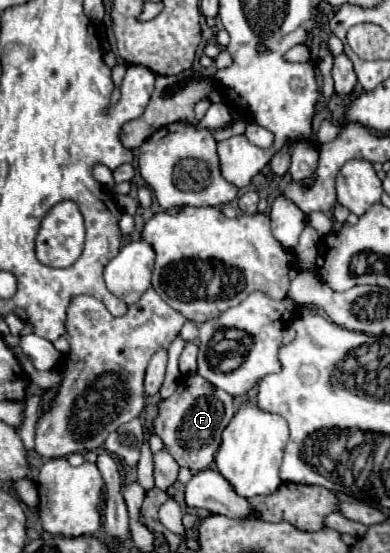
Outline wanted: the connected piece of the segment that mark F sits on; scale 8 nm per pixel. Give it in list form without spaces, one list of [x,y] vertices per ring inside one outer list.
[[[201,375],[181,377],[177,389],[171,397],[161,399],[157,405],[157,417],[153,421],[153,433],[161,437],[165,451],[181,465],[189,467],[193,473],[205,471],[221,445],[221,433],[235,415],[233,397],[223,389],[213,387]]]

